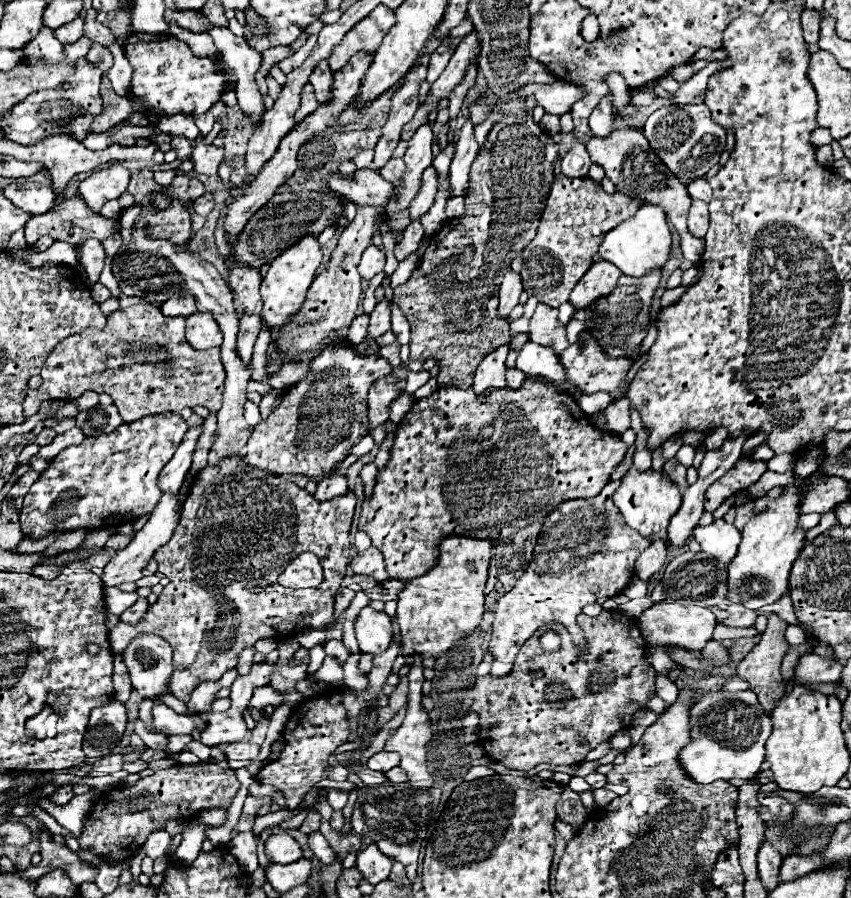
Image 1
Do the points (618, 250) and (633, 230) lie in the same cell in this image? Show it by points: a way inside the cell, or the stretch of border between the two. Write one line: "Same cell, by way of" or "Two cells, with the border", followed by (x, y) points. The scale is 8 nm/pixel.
Same cell, by way of (619, 237)

